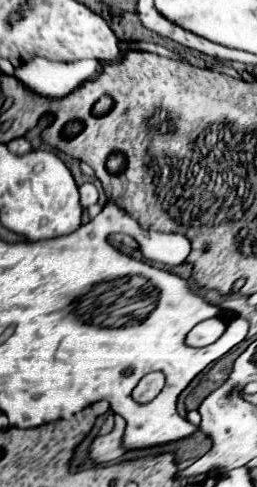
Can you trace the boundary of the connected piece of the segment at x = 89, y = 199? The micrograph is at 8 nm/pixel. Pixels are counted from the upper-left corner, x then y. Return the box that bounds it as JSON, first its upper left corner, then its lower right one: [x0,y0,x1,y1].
[79,183,97,207]

